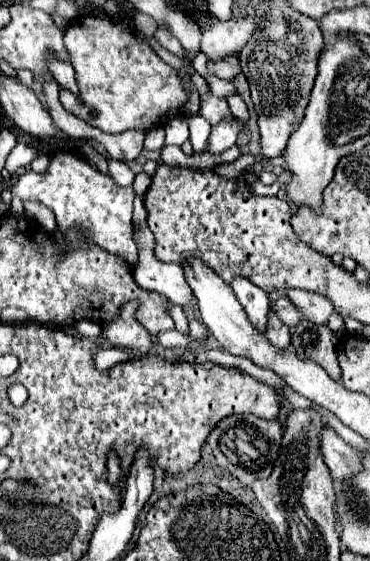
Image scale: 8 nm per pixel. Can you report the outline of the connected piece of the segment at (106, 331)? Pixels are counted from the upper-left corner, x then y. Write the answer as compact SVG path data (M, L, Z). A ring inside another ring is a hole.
M127 304L119 308L117 316L103 322L103 338L115 348L131 348L141 354L149 354L149 350L153 348L151 334L135 318L135 310Z

